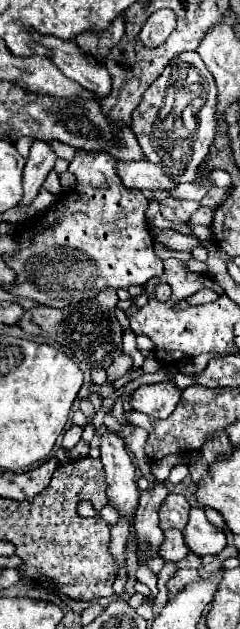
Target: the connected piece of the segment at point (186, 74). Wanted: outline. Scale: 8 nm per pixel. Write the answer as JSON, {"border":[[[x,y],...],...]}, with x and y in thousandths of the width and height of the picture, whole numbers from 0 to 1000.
{"border":[[[763,83],[604,146],[554,178],[546,207],[629,258],[663,261],[729,289],[804,289],[896,216],[896,169],[904,137],[879,114],[821,83]]]}

